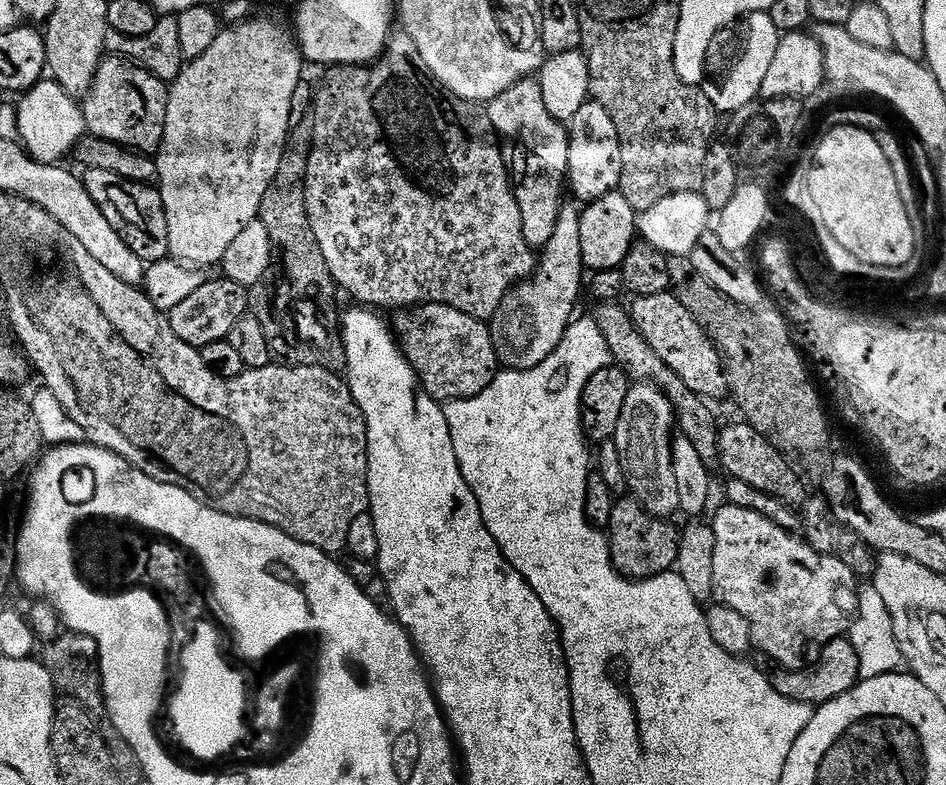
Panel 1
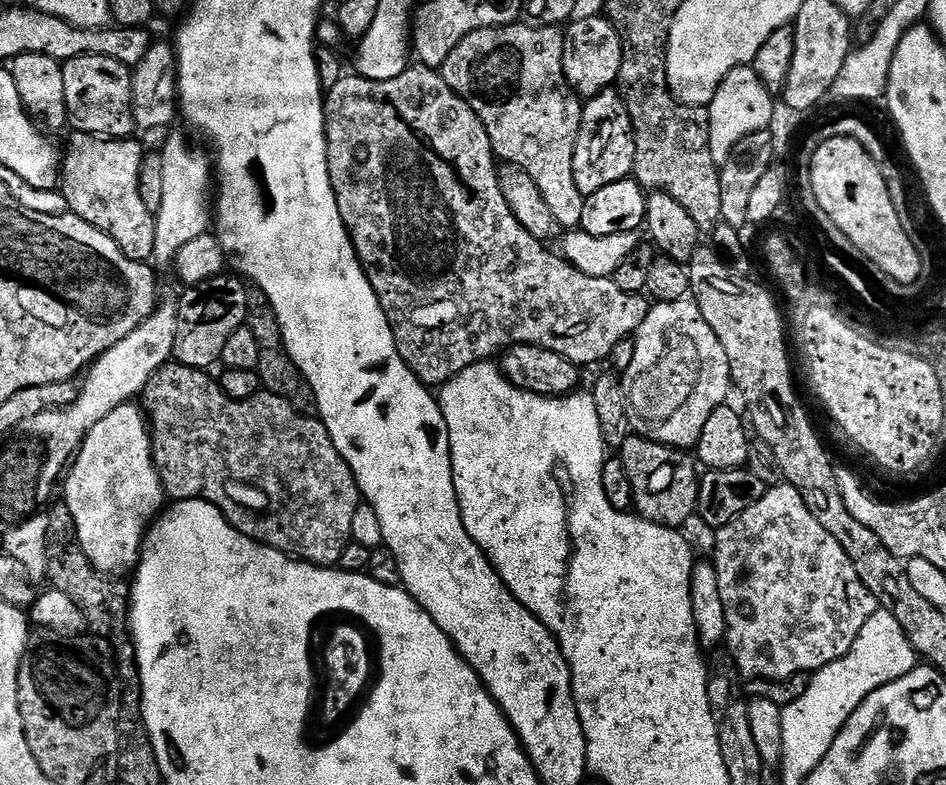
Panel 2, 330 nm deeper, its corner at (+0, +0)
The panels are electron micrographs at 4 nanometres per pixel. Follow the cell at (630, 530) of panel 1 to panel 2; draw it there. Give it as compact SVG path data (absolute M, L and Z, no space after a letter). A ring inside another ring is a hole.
M633 434L618 449L618 459L622 466L626 466L632 487L632 503L643 520L680 530L691 516L693 519L697 515L701 473L696 472L697 461L685 449L671 448Z

